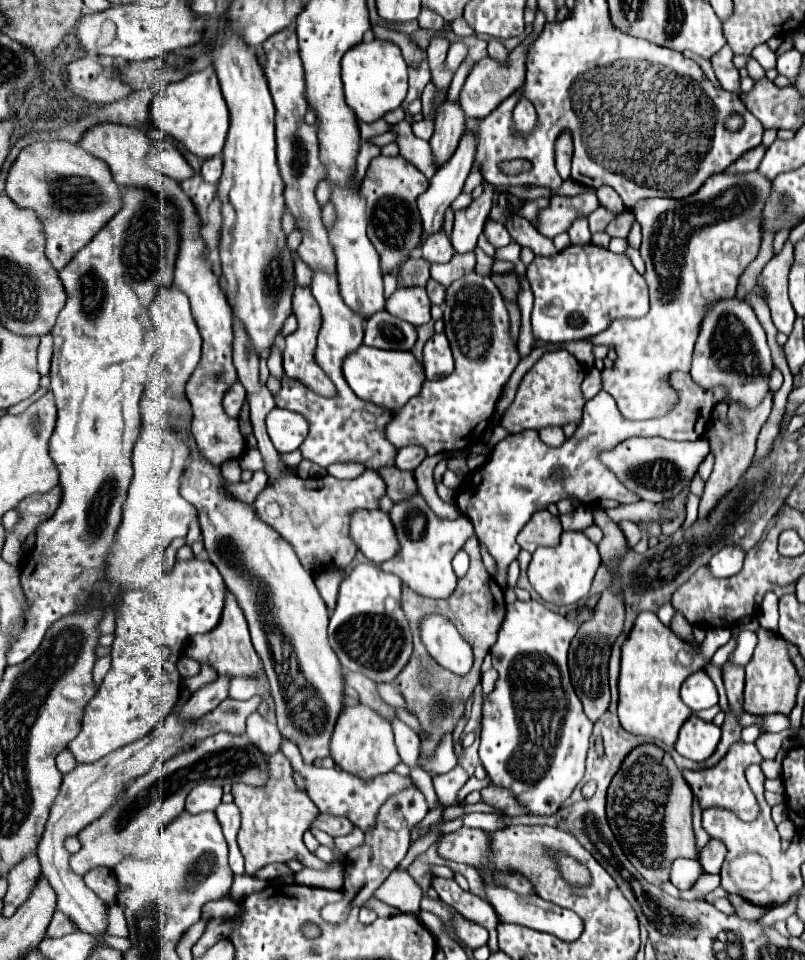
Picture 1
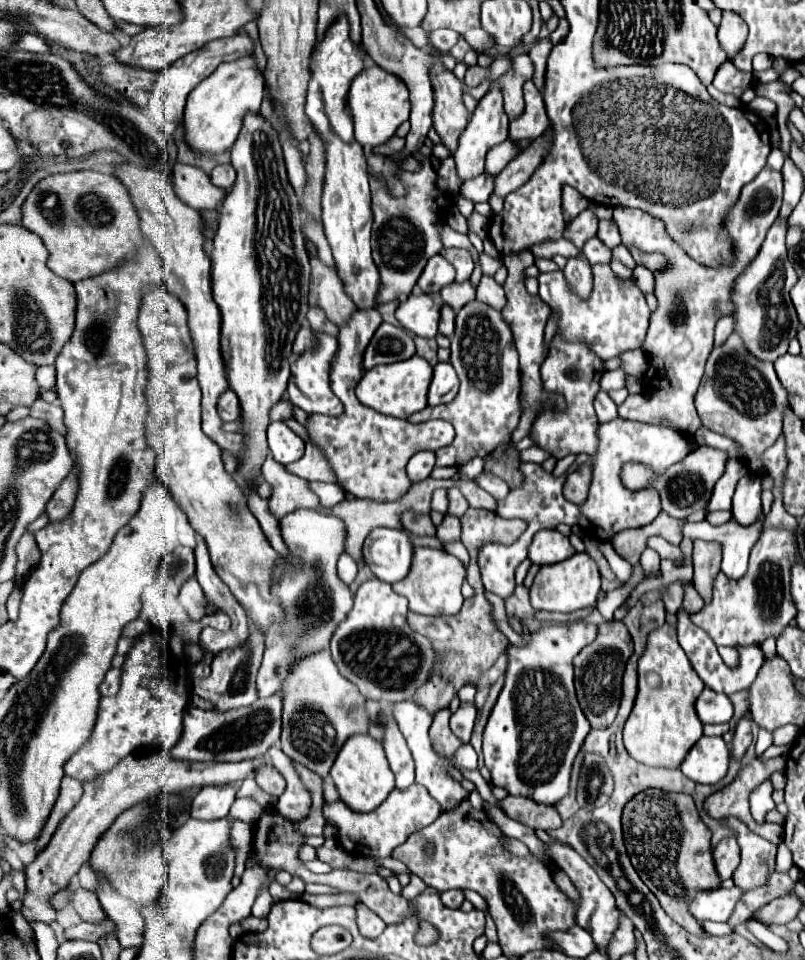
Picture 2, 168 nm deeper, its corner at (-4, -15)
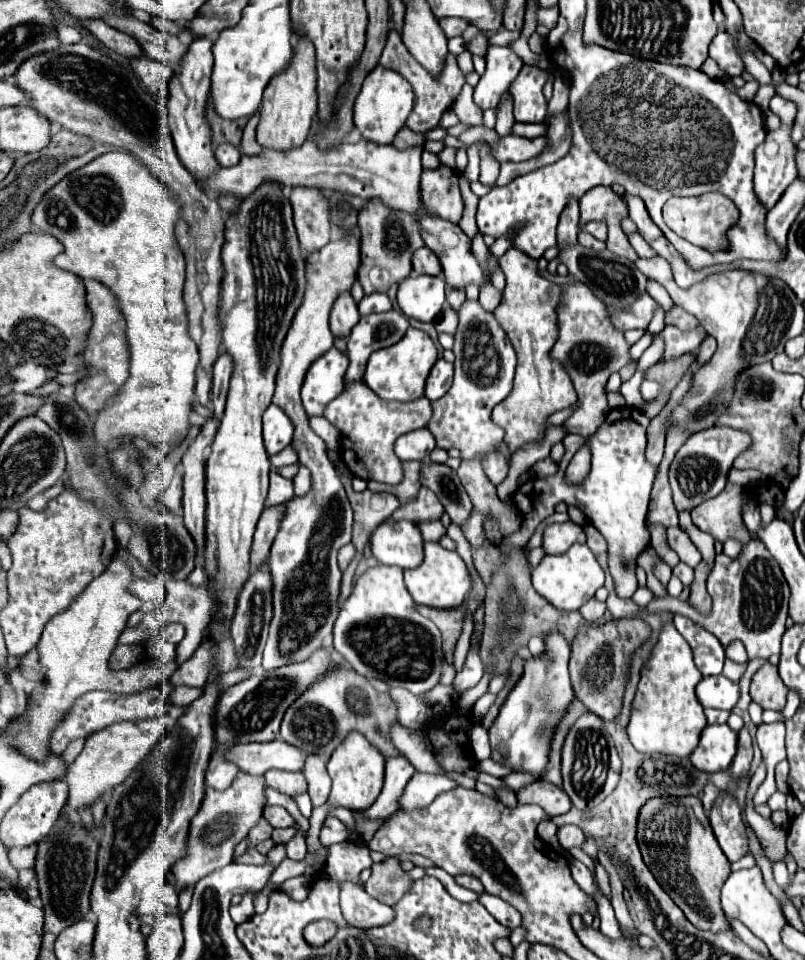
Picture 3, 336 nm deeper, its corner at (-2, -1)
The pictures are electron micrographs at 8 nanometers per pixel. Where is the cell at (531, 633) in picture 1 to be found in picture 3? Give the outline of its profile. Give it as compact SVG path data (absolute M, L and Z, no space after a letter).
M551 631L545 637L545 655L531 655L525 659L525 671L509 691L505 703L499 709L497 719L489 729L491 741L491 759L499 765L505 765L519 773L529 773L533 777L543 777L543 771L549 763L553 735L565 717L569 705L575 699L573 685L569 679L569 643L563 633Z

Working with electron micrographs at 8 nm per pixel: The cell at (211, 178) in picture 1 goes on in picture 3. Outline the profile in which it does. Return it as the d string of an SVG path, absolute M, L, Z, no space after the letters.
M225 143L225 145L219 145L217 149L215 149L215 159L217 159L217 163L221 165L221 167L231 167L231 165L235 165L235 163L239 163L239 151L237 151L237 147L233 147L233 145L229 145L229 143Z

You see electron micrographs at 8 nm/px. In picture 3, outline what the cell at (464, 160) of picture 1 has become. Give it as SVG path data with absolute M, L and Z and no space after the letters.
M491 47L485 59L487 69L475 87L473 101L481 109L493 109L499 105L501 95L509 91L511 83L519 75L523 61L509 47Z

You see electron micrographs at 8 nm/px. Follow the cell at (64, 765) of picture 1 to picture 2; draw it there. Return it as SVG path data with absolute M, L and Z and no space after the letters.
M65 775L63 781L61 781L61 791L59 791L57 803L55 803L55 807L53 807L53 811L51 811L51 815L49 815L49 819L47 819L47 823L45 823L45 827L43 827L41 837L35 841L37 851L43 851L43 847L49 843L51 835L55 833L59 821L67 815L67 811L71 811L71 809L75 807L75 803L81 799L81 795L83 795L83 785L81 785L81 781L77 781L75 777Z

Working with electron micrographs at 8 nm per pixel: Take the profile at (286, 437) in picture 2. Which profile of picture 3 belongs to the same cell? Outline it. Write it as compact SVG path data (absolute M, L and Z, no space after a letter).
M269 405L263 413L263 441L269 455L279 453L293 441L293 423L277 405Z

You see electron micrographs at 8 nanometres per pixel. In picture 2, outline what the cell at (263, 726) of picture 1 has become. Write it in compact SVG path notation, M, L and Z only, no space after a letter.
M265 757L265 765L259 767L255 771L255 781L257 785L267 791L273 797L279 797L285 791L285 779L281 777L281 773L271 765L271 761Z

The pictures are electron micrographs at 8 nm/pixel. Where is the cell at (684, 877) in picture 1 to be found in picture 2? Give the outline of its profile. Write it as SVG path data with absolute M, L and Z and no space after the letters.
M739 887L731 889L717 889L717 891L707 891L707 893L697 893L697 897L691 903L691 913L699 921L709 919L709 921L729 921L737 901L741 899L745 891Z

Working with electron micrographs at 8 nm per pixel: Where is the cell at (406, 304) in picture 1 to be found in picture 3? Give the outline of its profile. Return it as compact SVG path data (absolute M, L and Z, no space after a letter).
M409 275L399 283L397 303L407 317L417 321L433 321L443 309L445 301L445 281L441 277L429 275Z

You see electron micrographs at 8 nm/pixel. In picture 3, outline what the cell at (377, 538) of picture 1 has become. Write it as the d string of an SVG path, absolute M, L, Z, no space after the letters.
M383 521L371 535L371 553L383 565L415 569L423 559L423 537L411 521Z

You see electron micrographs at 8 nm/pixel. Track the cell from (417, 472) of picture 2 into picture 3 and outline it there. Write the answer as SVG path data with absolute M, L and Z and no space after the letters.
M417 429L407 435L401 435L395 443L395 453L401 461L425 461L429 453L435 449L435 439L429 429Z

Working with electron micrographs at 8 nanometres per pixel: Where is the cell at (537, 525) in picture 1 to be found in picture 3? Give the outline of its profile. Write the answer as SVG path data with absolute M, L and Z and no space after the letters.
M573 521L547 525L543 531L543 549L549 555L559 555L573 543L585 543L585 533Z

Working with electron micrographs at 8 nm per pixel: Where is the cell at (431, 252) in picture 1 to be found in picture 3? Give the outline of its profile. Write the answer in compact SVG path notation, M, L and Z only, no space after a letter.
M421 247L419 251L415 251L415 255L413 255L413 271L415 271L415 275L443 277L439 257L435 253L431 253L429 247Z

